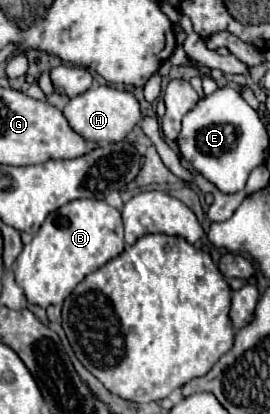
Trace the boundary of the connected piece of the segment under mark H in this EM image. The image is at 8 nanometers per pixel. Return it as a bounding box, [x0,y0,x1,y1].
[65,85,143,145]

